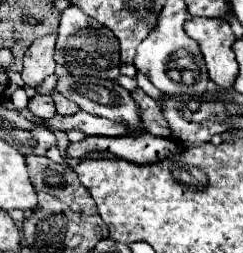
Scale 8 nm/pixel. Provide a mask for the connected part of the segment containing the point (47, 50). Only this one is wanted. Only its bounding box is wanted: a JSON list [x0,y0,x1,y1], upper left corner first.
[21,35,55,87]

